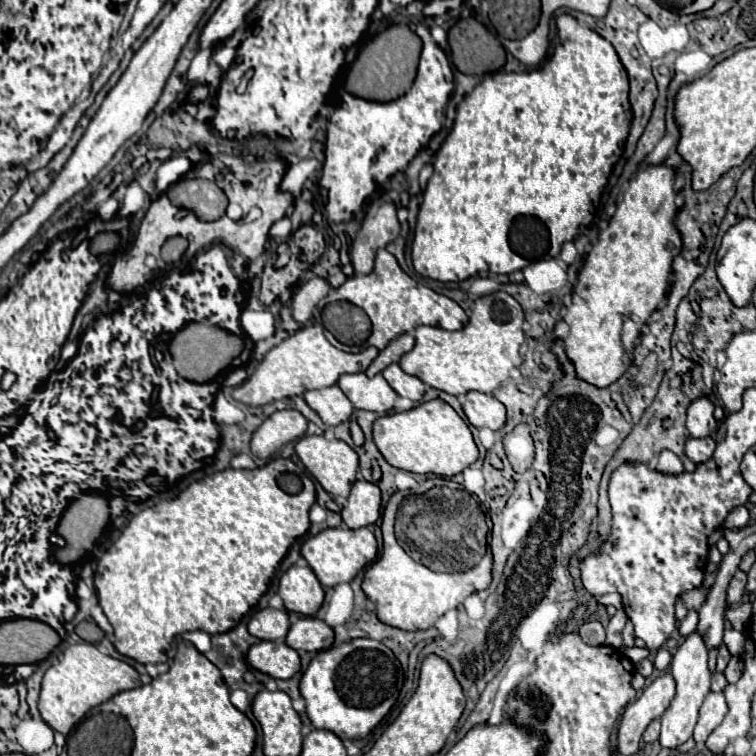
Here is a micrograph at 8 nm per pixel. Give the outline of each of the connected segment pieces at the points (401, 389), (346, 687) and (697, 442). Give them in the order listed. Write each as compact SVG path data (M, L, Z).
M391 363L385 371L383 371L383 377L387 379L387 383L401 395L401 397L407 397L411 401L419 401L425 393L425 383L419 379L419 377L413 377L413 375L407 375L399 363Z
M353 639L331 647L327 651L319 651L309 669L303 673L299 689L307 701L307 715L317 729L327 729L335 733L339 739L363 739L393 707L399 689L403 685L403 669L389 647L375 639Z
M703 437L703 439L687 439L685 443L685 455L695 463L705 463L713 457L715 451L715 441L711 437Z

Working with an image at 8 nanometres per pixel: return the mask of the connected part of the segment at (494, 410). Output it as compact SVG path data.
M469 391L463 409L469 423L475 427L489 427L497 431L505 425L505 405L491 395Z

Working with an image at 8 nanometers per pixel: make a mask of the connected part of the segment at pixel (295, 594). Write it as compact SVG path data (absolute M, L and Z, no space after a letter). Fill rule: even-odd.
M293 565L279 581L279 595L287 611L315 615L323 603L323 587L311 567Z

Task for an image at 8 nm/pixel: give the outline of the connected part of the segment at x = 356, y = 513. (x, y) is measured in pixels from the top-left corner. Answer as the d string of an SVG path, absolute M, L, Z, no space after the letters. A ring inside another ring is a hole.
M355 481L347 505L341 511L343 521L351 529L373 525L381 515L381 491L375 483Z

